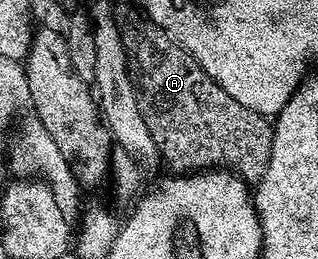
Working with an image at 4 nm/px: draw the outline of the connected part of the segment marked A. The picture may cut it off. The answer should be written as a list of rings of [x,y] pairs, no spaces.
[[[148,17],[138,18],[121,19],[118,27],[128,55],[128,70],[136,86],[138,110],[142,110],[142,118],[146,118],[146,130],[150,130],[150,138],[154,138],[159,159],[165,160],[176,174],[195,174],[223,166],[245,181],[259,181],[270,162],[272,124],[269,117],[258,115],[242,106],[242,102],[234,102],[234,98],[230,98],[230,94],[226,94],[226,90],[222,90],[222,86],[218,86],[202,66],[198,66],[196,59],[181,44]]]

